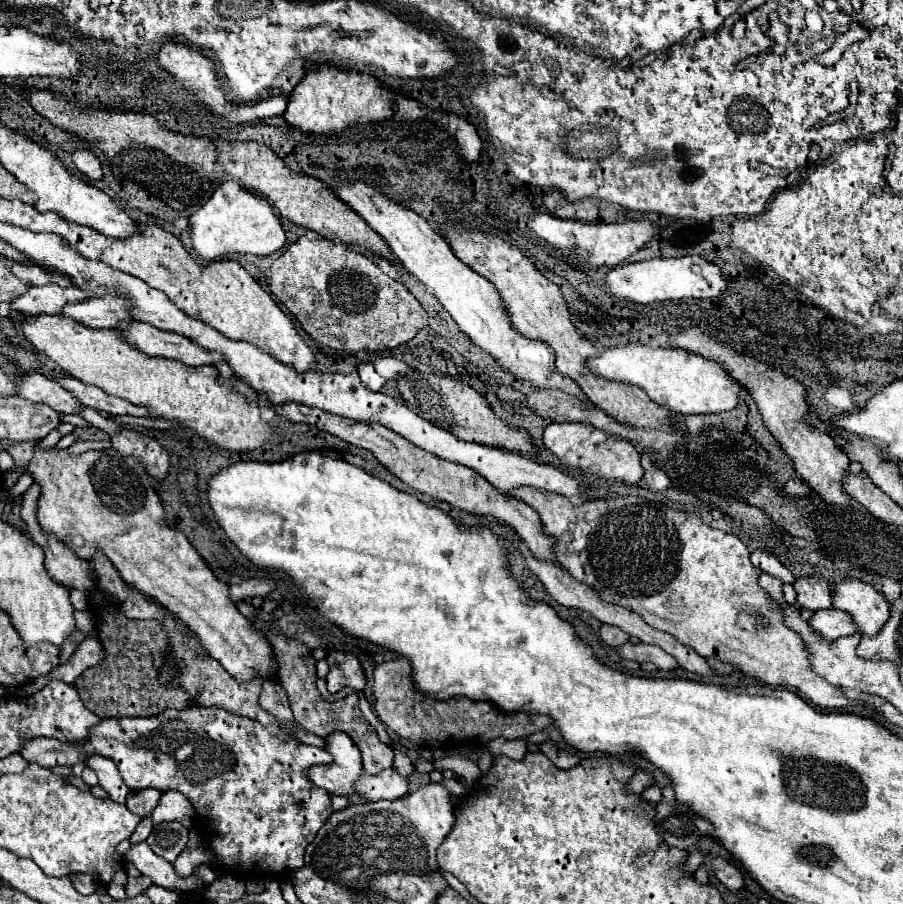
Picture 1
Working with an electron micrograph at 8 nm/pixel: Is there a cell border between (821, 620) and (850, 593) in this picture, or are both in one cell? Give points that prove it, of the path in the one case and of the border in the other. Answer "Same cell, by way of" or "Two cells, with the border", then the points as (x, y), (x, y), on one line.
Two cells, with the border (832, 607), (834, 609), (841, 609), (842, 611), (847, 611), (849, 614), (852, 614), (852, 617), (856, 620), (856, 623), (859, 625), (860, 634)

